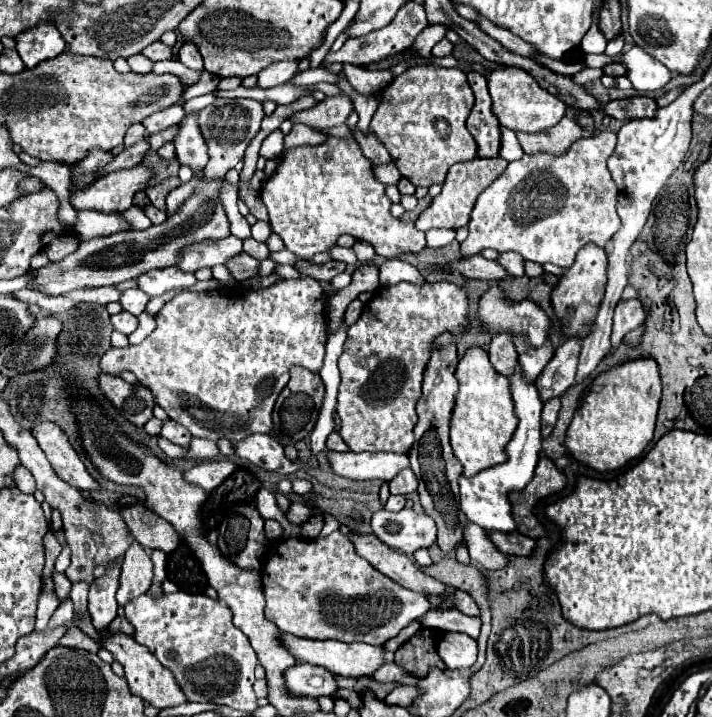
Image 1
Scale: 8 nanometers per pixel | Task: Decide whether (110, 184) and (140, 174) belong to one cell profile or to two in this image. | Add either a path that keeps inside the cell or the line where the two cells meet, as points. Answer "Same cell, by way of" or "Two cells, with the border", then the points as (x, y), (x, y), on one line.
Same cell, by way of (125, 183)

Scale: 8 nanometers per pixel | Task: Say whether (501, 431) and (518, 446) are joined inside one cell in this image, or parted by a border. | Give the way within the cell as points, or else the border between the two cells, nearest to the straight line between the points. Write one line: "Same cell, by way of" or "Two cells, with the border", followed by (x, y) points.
Two cells, with the border (485, 470), (507, 460), (505, 449), (507, 443), (513, 438), (513, 433), (517, 430), (519, 424), (511, 393)

